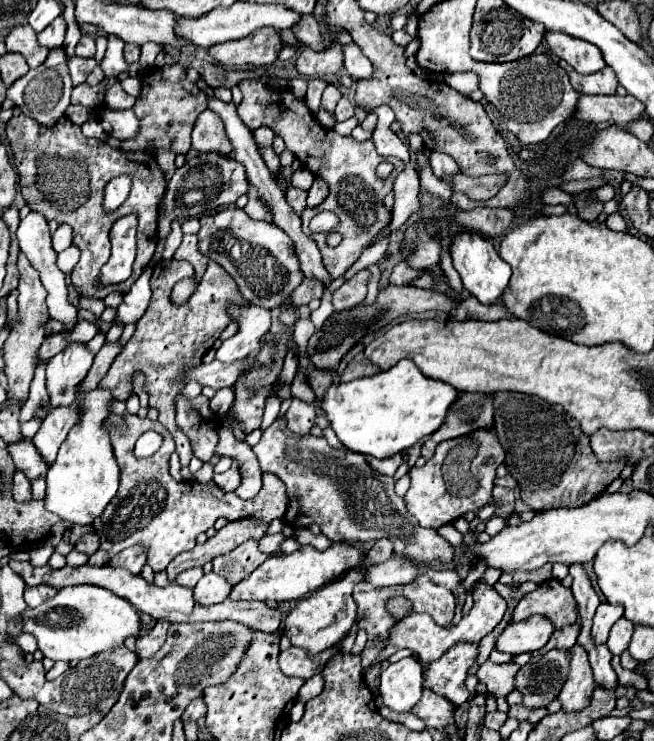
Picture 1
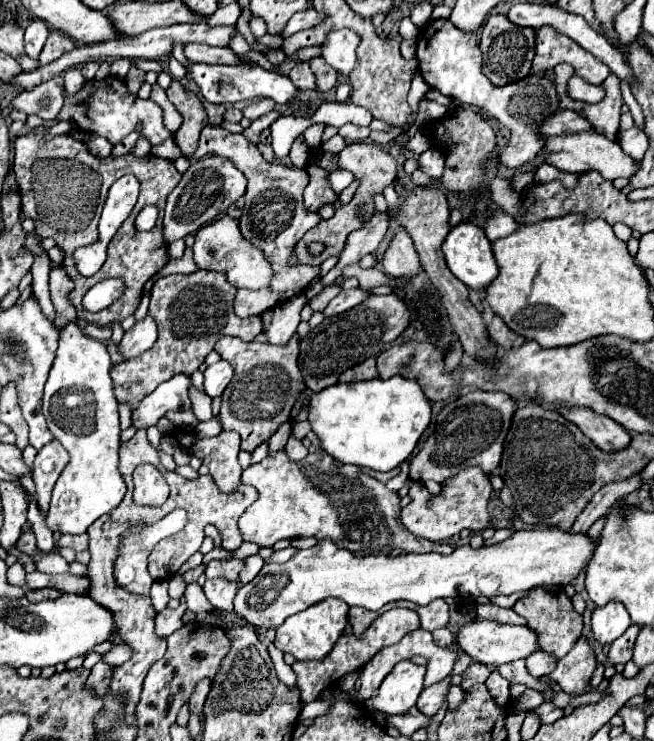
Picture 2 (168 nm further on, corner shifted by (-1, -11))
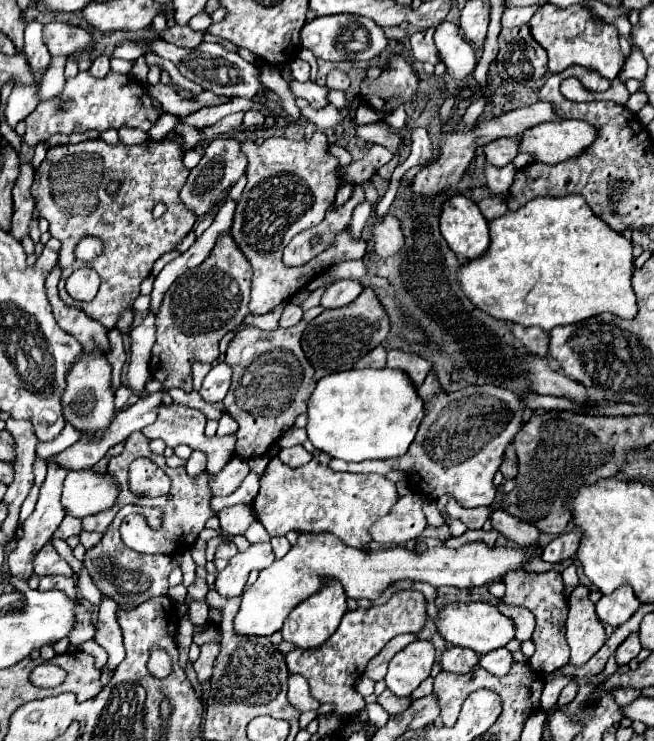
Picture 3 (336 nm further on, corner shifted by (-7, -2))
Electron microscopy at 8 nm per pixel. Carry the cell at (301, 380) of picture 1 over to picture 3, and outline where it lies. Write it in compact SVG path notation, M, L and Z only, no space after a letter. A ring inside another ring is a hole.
M283 302L283 304L275 306L273 310L269 310L267 314L261 314L261 316L247 314L245 324L249 324L249 326L257 326L257 328L263 328L263 330L275 330L275 328L279 328L279 318L281 318L285 306L287 306L287 304Z

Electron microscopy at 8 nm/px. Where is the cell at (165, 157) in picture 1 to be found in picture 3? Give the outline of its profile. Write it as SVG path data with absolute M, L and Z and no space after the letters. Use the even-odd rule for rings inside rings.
M79 72L75 78L67 78L65 90L47 100L41 102L27 118L27 132L25 142L29 146L35 146L41 140L47 140L49 136L63 132L79 132L79 130L119 130L121 126L139 128L143 132L149 132L159 118L159 110L153 106L153 96L149 96L143 86L131 78L129 74L117 74L109 72L105 78L95 78L89 72Z

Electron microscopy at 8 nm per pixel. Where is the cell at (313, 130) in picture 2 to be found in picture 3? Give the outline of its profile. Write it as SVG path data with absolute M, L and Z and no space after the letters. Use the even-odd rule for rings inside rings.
M383 120L373 122L373 124L361 124L361 126L355 126L355 132L357 132L357 136L359 136L363 142L383 144L383 146L387 146L393 154L399 152L401 136L393 134L393 132L389 130L389 126L383 124Z

